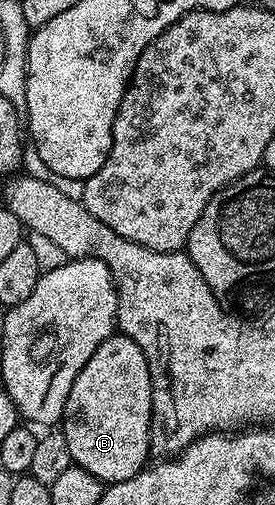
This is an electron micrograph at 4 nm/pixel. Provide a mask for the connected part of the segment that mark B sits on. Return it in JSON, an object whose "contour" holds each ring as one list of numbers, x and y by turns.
{"contour":[[120,335,109,337,98,347,95,355,87,359,83,371,75,375,75,383,71,383,71,395,67,395,65,416,59,422,59,429,65,434,67,451,71,451,73,464,83,467,83,471,91,471,91,475,95,475,106,486,118,485,121,481,131,479,146,468,150,460,149,428,152,422,153,384,147,359,139,343]]}

